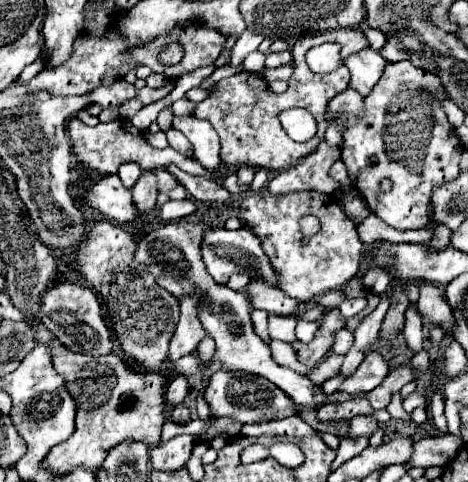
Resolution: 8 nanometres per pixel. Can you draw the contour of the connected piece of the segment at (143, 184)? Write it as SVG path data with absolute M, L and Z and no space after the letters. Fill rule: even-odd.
M145 172L139 180L137 180L137 184L133 186L133 190L131 190L131 194L133 194L133 206L137 208L137 210L141 210L141 214L145 216L145 214L149 214L153 208L155 208L155 198L157 198L157 188L153 186L153 176L149 174L149 172Z

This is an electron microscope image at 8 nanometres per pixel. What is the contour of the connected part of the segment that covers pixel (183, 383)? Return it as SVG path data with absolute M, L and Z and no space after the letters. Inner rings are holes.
M175 376L171 380L171 384L167 386L167 394L165 394L165 402L169 406L179 406L183 404L185 396L189 394L189 384L187 384L187 378L185 376Z

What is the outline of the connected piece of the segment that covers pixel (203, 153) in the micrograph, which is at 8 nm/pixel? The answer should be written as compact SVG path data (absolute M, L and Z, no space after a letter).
M175 116L173 128L181 130L187 140L193 144L193 158L205 166L211 174L219 174L221 158L219 158L219 136L213 126L205 120L197 120L193 116Z

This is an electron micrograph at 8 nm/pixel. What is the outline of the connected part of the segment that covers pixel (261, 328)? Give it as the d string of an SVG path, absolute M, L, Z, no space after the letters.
M253 310L251 312L251 320L253 320L253 326L257 328L257 334L261 334L261 338L265 342L269 342L269 334L267 334L267 316L263 310Z

